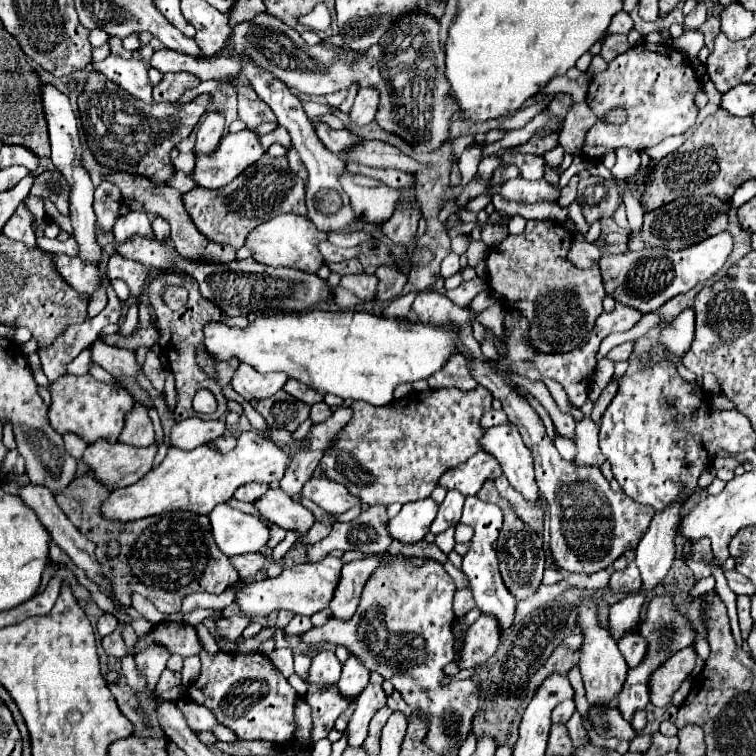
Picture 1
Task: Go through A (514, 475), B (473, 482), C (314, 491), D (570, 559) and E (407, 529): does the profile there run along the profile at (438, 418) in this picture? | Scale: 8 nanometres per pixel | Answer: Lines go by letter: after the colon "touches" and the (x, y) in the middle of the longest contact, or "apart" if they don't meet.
A: touches (480, 439)
B: touches (457, 464)
C: touches (343, 486)
D: touches (487, 389)
E: touches (416, 499)

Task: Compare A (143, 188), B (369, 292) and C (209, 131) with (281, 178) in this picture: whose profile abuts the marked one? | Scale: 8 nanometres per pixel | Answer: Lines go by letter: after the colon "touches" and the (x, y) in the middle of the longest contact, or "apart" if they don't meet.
A: touches (200, 231)
B: apart
C: apart

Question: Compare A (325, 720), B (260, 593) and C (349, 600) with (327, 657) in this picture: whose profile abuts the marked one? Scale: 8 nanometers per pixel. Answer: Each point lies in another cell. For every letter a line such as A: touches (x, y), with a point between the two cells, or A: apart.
A: touches (320, 688)
B: apart
C: apart

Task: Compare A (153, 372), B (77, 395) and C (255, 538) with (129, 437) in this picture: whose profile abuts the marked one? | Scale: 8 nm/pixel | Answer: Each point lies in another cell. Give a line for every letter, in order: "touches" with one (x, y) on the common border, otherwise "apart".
A: apart
B: touches (125, 419)
C: apart

